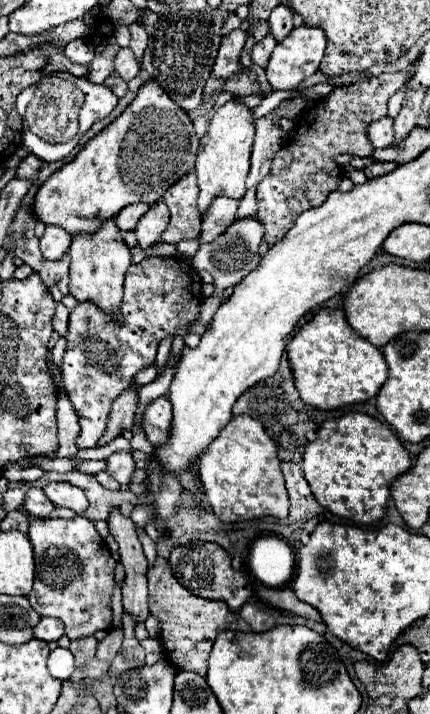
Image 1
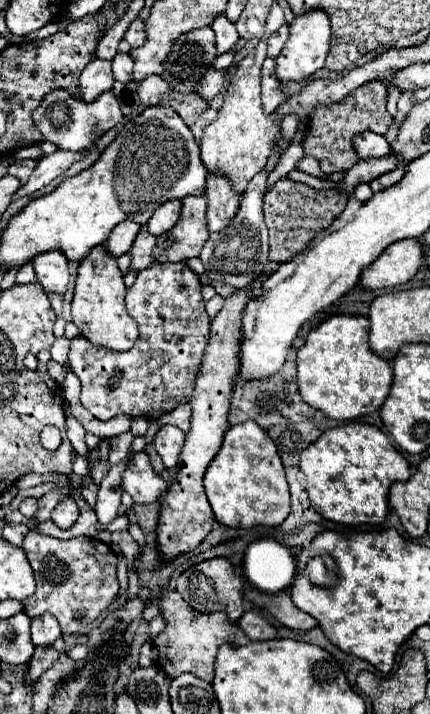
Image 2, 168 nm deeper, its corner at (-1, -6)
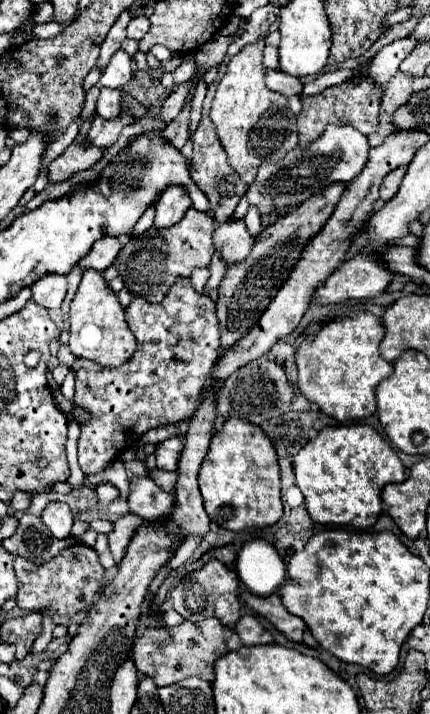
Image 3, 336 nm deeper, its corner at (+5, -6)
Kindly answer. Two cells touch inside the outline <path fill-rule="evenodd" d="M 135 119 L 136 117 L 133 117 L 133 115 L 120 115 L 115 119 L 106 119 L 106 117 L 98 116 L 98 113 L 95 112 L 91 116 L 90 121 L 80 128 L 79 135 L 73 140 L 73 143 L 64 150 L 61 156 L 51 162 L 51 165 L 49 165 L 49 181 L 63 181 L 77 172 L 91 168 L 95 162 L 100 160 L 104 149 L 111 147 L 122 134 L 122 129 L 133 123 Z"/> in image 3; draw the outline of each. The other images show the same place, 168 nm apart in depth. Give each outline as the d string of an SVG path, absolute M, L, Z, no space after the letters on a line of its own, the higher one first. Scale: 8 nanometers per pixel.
M95 112L90 118L89 133L84 139L84 148L106 149L111 147L122 134L122 129L133 123L135 119L133 115L120 115L115 119L106 119Z
M90 121L79 130L77 138L73 140L61 156L49 165L49 181L63 181L71 175L91 168L102 157L104 149L96 147L84 148L84 139L89 133Z

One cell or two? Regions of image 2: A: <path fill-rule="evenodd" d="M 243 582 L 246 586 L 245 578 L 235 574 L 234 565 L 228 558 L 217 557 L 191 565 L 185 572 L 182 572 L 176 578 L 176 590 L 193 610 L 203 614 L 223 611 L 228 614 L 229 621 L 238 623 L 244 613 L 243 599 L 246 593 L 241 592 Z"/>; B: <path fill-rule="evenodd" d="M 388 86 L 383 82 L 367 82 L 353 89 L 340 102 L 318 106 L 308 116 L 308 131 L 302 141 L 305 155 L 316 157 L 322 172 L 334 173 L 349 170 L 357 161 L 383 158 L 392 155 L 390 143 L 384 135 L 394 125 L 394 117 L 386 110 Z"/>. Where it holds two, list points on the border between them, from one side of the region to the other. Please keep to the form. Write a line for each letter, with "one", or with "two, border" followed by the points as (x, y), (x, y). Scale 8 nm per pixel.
A: one
B: two, border (383, 135), (370, 130), (357, 133), (351, 139), (351, 148), (358, 160)

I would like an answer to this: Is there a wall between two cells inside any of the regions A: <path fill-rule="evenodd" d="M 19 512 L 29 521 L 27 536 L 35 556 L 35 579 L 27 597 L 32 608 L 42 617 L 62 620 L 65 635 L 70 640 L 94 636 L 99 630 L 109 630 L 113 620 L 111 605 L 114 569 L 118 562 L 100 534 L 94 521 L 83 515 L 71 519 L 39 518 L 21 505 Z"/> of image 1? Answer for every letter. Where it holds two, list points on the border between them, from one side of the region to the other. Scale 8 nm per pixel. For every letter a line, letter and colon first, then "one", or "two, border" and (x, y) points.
A: one

